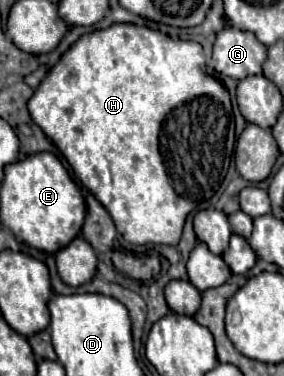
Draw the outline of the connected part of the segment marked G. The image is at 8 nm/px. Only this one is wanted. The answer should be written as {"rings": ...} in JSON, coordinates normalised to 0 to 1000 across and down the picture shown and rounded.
{"rings":[[[799,69],[764,90],[750,117],[743,181],[785,202],[856,213],[870,202],[919,197],[933,154],[940,128],[905,112],[891,90]]]}

